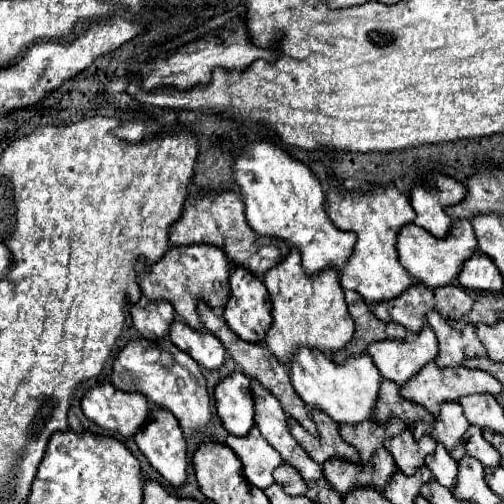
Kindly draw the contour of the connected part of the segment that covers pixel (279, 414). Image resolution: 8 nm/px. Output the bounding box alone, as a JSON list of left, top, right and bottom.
[251,380,323,482]

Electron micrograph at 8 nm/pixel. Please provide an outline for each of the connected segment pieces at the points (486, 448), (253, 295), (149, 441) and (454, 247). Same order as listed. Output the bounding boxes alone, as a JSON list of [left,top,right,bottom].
[[451,426,501,468],[225,266,271,344],[135,404,187,488],[397,220,477,288]]

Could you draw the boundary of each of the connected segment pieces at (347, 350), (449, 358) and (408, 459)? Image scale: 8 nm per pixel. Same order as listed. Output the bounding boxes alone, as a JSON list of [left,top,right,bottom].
[[331,292,407,364],[427,312,487,368],[385,428,437,476]]

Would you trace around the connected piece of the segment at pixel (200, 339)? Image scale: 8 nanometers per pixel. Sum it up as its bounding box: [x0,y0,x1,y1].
[169,320,225,372]

